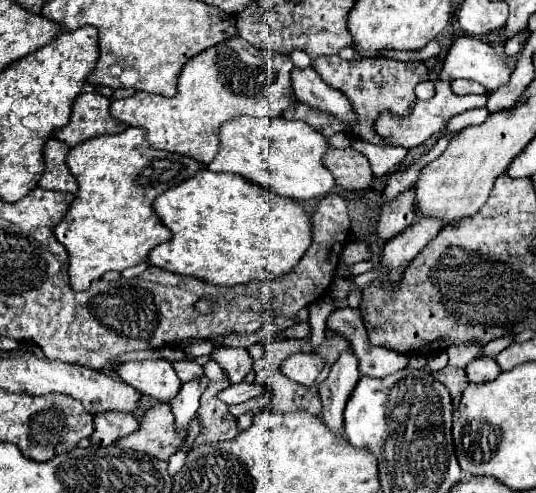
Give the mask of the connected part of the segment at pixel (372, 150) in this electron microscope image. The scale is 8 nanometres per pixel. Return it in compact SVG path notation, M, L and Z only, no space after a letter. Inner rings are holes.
M352 139L352 147L364 153L372 165L372 171L378 181L384 181L388 173L406 157L406 147L392 147L392 145L372 145L362 139Z

